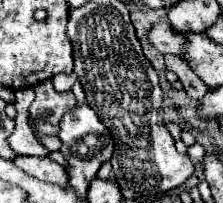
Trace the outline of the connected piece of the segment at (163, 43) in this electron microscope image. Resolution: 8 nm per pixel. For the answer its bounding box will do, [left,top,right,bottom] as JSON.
[148,23,188,55]

